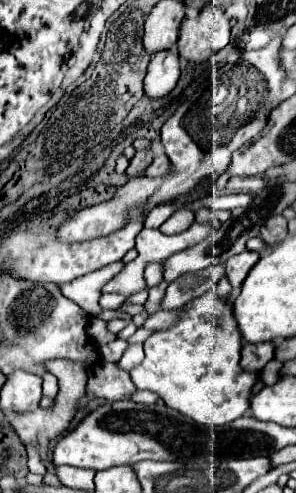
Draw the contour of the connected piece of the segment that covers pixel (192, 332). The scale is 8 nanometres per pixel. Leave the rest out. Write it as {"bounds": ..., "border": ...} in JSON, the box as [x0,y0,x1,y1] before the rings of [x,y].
{"bounds":[116,291,256,425],"border":[[[208,291],[202,297],[186,303],[182,319],[172,329],[152,333],[144,343],[144,351],[142,351],[142,343],[132,345],[116,365],[122,371],[130,373],[136,389],[146,389],[146,391],[158,393],[168,407],[176,409],[178,413],[184,413],[186,417],[192,417],[196,423],[226,425],[226,423],[248,413],[252,385],[256,381],[256,373],[246,373],[238,365],[240,347],[242,347],[242,337],[240,337],[240,331],[236,327],[232,309],[226,303],[220,303],[218,297],[214,295],[214,291]]]}

